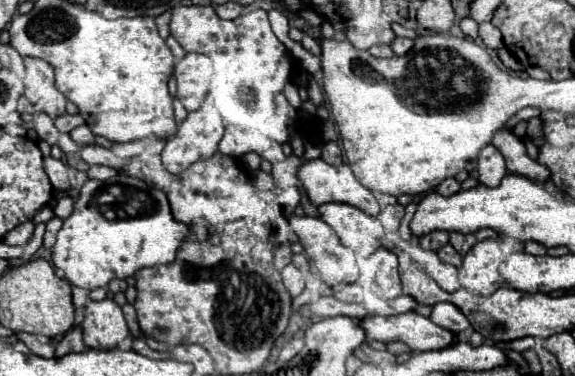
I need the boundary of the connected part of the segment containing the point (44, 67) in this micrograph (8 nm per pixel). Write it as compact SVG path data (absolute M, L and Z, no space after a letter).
M24 57L24 93L18 99L20 113L40 113L52 115L56 119L66 111L66 97L54 87L54 71L44 59Z

